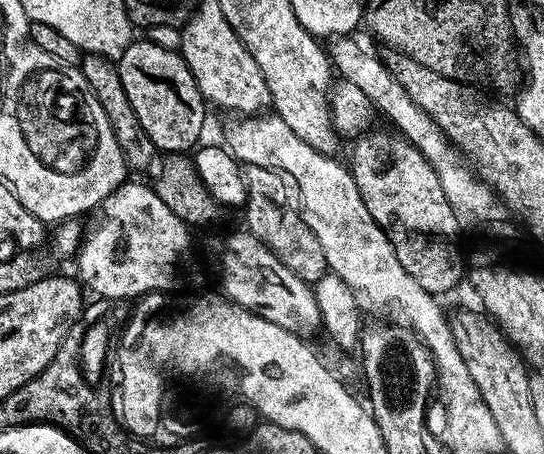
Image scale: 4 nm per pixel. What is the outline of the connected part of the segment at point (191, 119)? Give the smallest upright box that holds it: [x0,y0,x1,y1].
[116,39,207,155]

